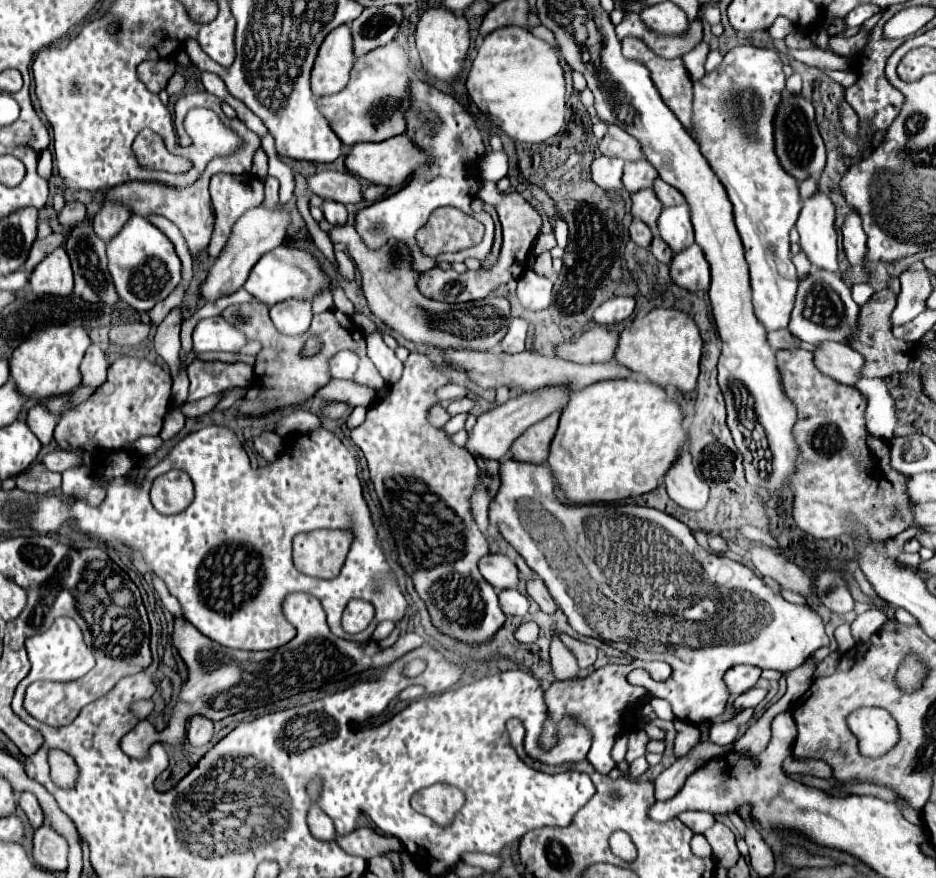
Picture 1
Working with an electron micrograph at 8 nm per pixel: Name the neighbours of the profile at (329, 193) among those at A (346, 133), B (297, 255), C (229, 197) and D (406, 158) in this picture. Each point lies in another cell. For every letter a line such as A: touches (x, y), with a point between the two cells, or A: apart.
A: apart
B: apart
C: apart
D: touches (355, 175)

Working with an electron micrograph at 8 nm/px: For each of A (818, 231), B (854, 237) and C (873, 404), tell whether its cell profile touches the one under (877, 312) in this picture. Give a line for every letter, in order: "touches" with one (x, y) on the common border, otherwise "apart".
A: apart
B: apart
C: touches (873, 377)

